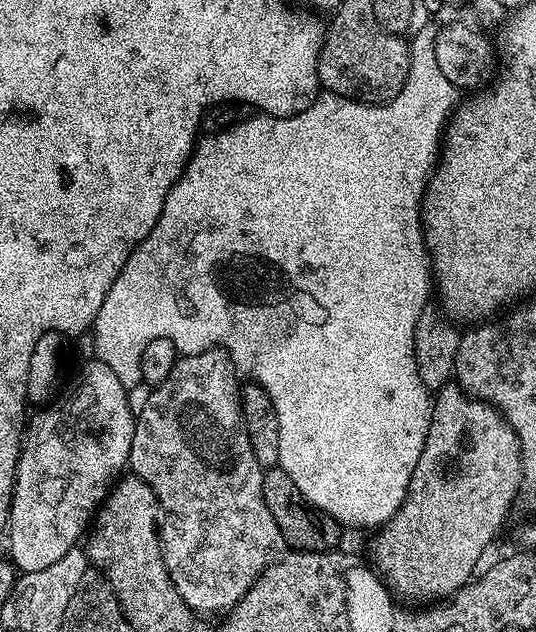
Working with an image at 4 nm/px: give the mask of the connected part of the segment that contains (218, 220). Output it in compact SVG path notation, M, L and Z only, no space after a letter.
M436 26L425 27L414 39L411 39L407 81L403 81L403 89L399 89L396 97L389 99L386 103L354 103L353 100L342 95L321 93L318 94L317 99L310 107L303 109L303 113L283 116L254 113L251 118L239 125L229 127L225 131L214 131L206 134L193 148L193 156L189 158L189 163L179 177L179 181L171 189L171 193L167 193L167 201L163 201L163 209L159 213L159 219L155 221L155 227L151 229L151 233L147 233L147 237L131 253L131 257L127 257L127 265L123 265L119 277L115 277L115 285L111 285L111 289L107 289L107 297L103 297L103 305L99 305L99 313L95 317L91 328L93 350L96 358L114 371L115 377L119 377L119 385L123 385L126 389L133 389L133 386L138 386L141 383L143 349L147 349L147 344L159 337L167 337L171 340L175 345L175 349L181 355L194 355L210 349L228 351L229 360L232 361L233 368L236 369L238 376L260 385L271 397L271 405L275 405L275 417L279 429L279 466L291 477L291 481L295 481L295 489L299 489L299 493L303 493L303 497L309 504L332 515L338 523L346 528L370 527L370 529L376 529L383 526L399 509L399 505L405 500L405 494L411 481L411 473L415 473L415 464L419 462L419 453L423 453L423 445L427 441L427 429L433 412L431 392L429 388L423 385L423 381L419 381L419 369L415 369L415 357L413 356L415 325L427 309L428 303L425 302L429 299L429 291L431 295L431 260L429 250L425 248L425 228L421 225L421 200L425 198L429 176L433 174L439 162L445 125L459 102L458 88L454 87L451 81L447 81L447 77L443 77L443 69L439 69L439 61L435 57L437 32L438 28Z

